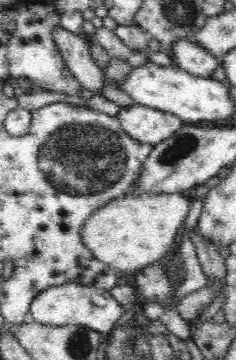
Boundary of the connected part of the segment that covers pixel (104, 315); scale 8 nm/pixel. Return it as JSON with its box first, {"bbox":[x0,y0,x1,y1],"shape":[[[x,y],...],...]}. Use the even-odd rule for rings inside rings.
{"bbox":[28,283,124,337],"shape":[[[60,283],[54,285],[46,291],[40,291],[30,305],[30,315],[28,321],[34,321],[38,325],[46,325],[46,327],[66,327],[66,325],[78,325],[78,327],[90,327],[94,331],[98,331],[100,335],[108,337],[114,333],[114,325],[118,323],[118,319],[124,315],[124,307],[112,297],[110,291],[102,291],[98,287],[92,285],[82,285],[82,283]],[[92,295],[104,295],[106,297],[106,305],[104,307],[96,307],[92,301]]]}

